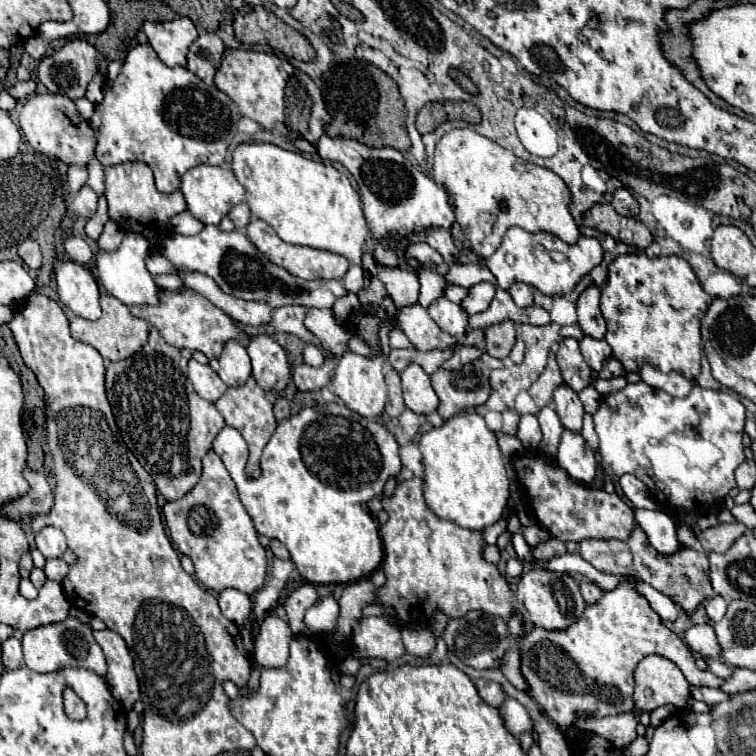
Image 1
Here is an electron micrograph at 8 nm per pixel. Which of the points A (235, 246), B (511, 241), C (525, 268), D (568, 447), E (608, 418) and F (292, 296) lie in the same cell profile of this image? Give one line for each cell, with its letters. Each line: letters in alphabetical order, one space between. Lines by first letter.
A F
B C
D
E

